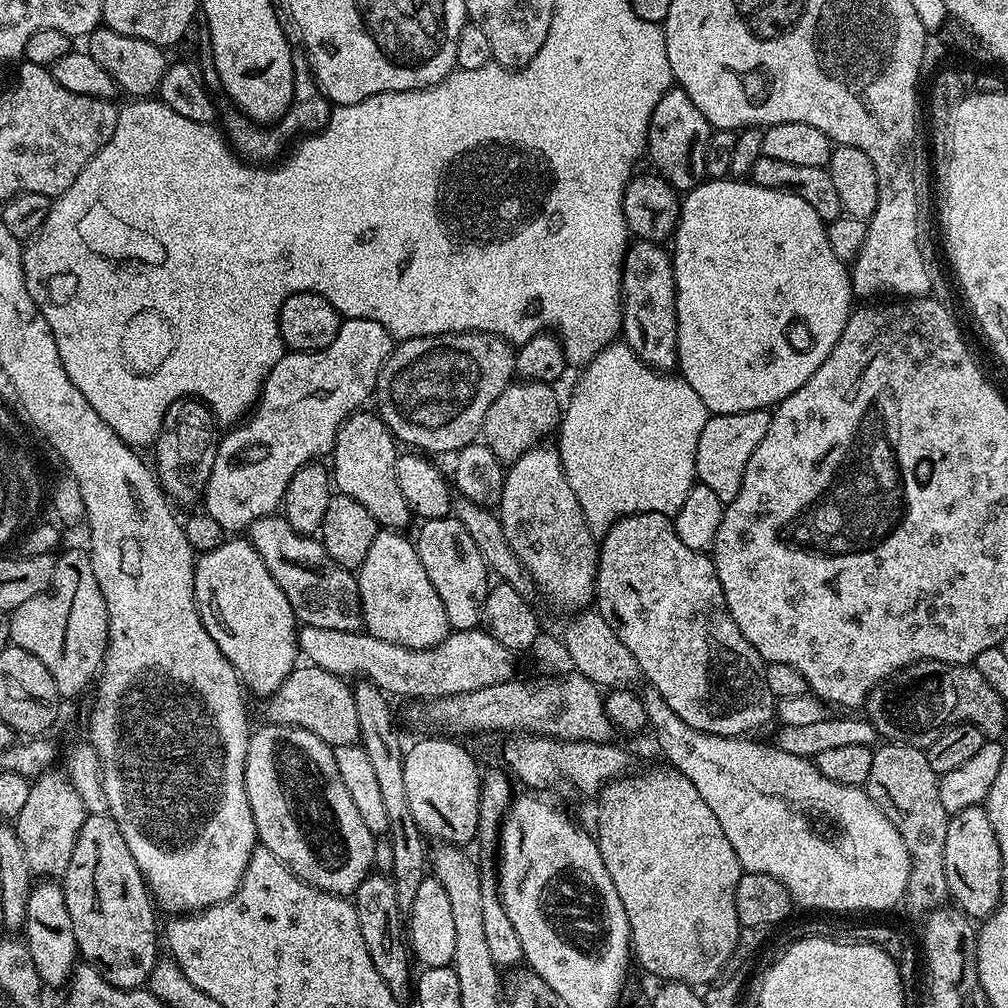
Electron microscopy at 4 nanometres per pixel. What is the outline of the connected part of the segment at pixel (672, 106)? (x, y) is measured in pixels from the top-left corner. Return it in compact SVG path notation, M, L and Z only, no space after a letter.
M673 86L662 94L658 106L654 106L654 114L648 123L648 143L646 145L647 159L652 159L655 175L661 176L671 188L676 189L677 193L689 192L691 188L697 188L703 184L706 177L704 175L704 163L706 162L706 150L708 140L712 136L714 129L709 124L707 118L690 102L690 98L679 86Z

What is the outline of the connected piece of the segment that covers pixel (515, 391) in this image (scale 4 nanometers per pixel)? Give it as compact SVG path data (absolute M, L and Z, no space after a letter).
M525 380L509 384L506 390L502 390L502 394L498 394L498 398L494 398L490 410L486 410L482 440L505 465L522 458L526 450L536 447L551 432L553 435L559 429L562 400L556 397L556 390L550 384Z

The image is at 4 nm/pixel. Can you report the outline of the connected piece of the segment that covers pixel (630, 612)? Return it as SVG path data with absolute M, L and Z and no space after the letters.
M639 512L633 516L621 516L608 527L608 531L603 533L598 544L594 608L602 618L606 618L610 630L614 630L618 638L622 638L622 646L626 646L626 650L634 654L640 667L641 677L645 681L648 679L647 683L650 687L658 690L662 698L666 698L666 706L670 706L670 710L678 714L678 718L682 718L686 726L694 730L702 730L706 734L723 736L726 732L724 724L733 724L736 728L760 728L763 724L771 722L772 715L778 707L778 701L770 694L770 686L766 686L766 674L764 673L766 661L758 654L758 650L754 650L754 646L750 646L750 642L746 642L746 638L742 638L742 630L738 630L738 622L734 622L726 606L726 598L722 594L722 582L718 582L718 574L712 565L711 555L708 552L695 552L690 550L690 546L684 545L682 538L678 538L676 533L673 517L653 512Z

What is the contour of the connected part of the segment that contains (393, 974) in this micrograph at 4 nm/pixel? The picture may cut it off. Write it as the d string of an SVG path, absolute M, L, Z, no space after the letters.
M369 874L358 886L354 894L354 903L358 914L358 926L362 930L366 950L370 950L374 970L382 974L382 982L386 982L390 994L394 994L397 998L404 998L407 992L409 995L410 985L414 980L414 971L412 972L414 964L410 959L409 945L406 943L406 926L398 906L398 894L394 894L391 879L379 874Z

